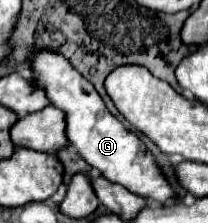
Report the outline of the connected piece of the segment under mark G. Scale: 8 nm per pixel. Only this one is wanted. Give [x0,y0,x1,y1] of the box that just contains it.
[31,51,177,203]

